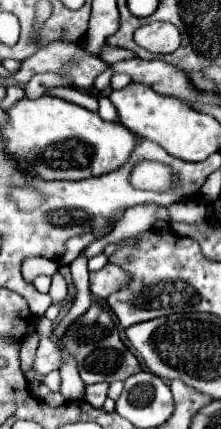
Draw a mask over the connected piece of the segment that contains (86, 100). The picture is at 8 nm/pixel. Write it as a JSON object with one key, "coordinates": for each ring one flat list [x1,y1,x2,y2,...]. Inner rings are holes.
{"coordinates":[[56,87,56,89,50,89,48,95,54,95,54,97,60,97,64,101,70,101,70,103,76,103,88,111,98,111,98,101,96,101,96,95,84,91,84,89,78,89,78,87]]}

